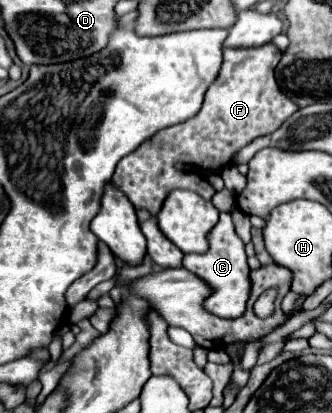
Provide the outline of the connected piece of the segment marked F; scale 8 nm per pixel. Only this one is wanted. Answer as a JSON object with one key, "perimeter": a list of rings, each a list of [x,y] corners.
{"perimeter":[[[264,44],[260,48],[226,48],[220,74],[208,88],[200,112],[184,124],[156,132],[156,136],[144,140],[144,144],[124,156],[116,166],[112,186],[124,192],[136,210],[148,210],[156,216],[164,198],[176,190],[176,184],[170,180],[174,164],[192,164],[214,172],[220,168],[226,170],[240,148],[262,134],[274,132],[298,110],[276,86],[274,68],[280,56],[282,52],[274,44]]]}

